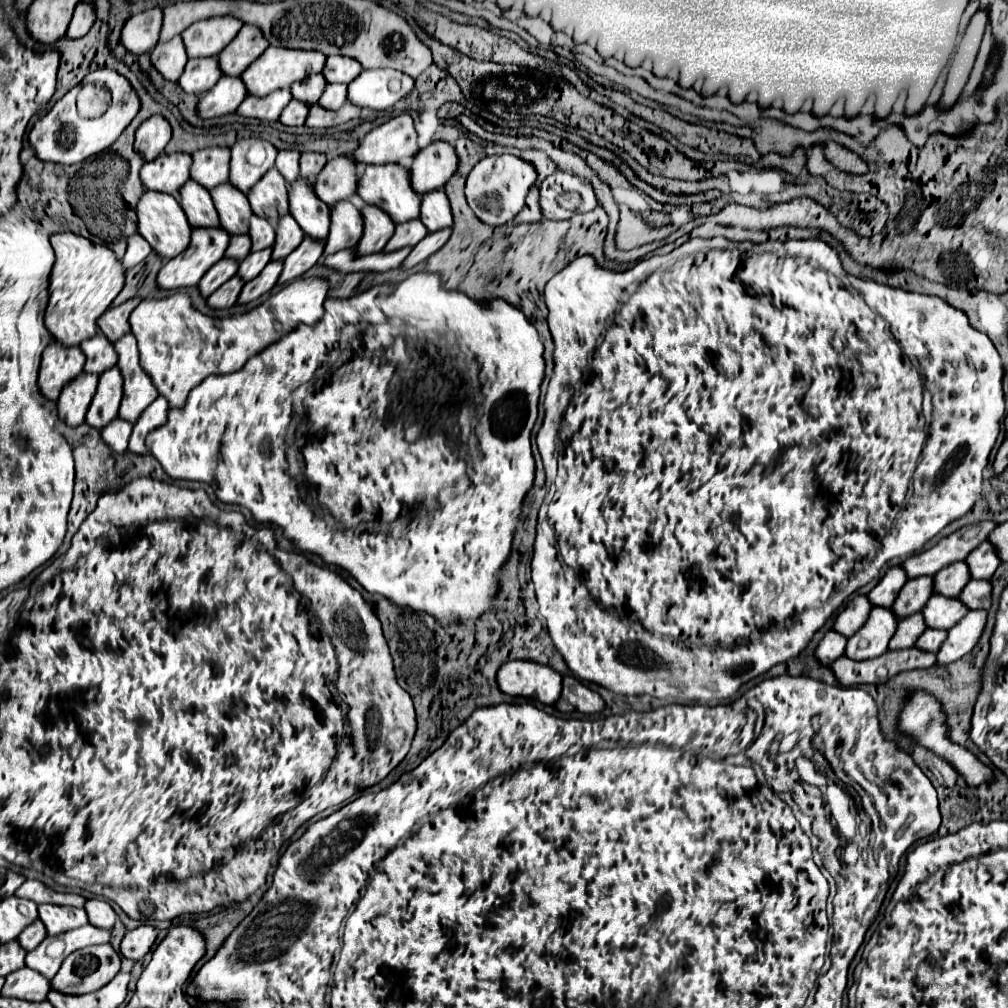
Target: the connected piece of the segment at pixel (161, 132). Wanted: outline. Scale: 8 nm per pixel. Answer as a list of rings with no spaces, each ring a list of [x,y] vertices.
[[[152,115],[138,127],[134,147],[144,155],[146,161],[152,161],[164,151],[170,139],[172,139],[170,123],[162,115]]]

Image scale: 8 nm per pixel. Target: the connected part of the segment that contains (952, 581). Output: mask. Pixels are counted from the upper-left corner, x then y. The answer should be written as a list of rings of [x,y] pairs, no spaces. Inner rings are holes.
[[[952,563],[948,567],[944,567],[944,571],[938,571],[934,575],[934,593],[940,593],[944,597],[958,597],[960,591],[966,587],[966,583],[970,581],[970,569],[964,563]]]

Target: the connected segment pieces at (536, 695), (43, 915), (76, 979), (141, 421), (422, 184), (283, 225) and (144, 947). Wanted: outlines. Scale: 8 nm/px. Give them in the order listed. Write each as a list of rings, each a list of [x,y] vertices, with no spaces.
[[[508,661],[498,671],[498,687],[508,695],[522,695],[546,705],[554,705],[562,695],[562,675],[536,661]]]
[[[38,905],[38,913],[42,923],[48,929],[48,935],[60,935],[64,931],[76,929],[88,923],[88,915],[84,909],[62,907],[62,905]]]
[[[92,945],[68,955],[68,959],[64,959],[60,967],[60,975],[56,975],[56,979],[52,979],[50,983],[56,991],[80,995],[98,991],[118,971],[120,955],[112,949],[112,945]]]
[[[158,397],[152,405],[146,407],[146,411],[138,417],[138,421],[134,423],[134,429],[132,429],[132,435],[130,435],[130,445],[128,449],[132,453],[138,453],[138,455],[144,455],[148,453],[146,445],[144,445],[144,437],[154,429],[154,427],[160,427],[164,421],[166,421],[166,411],[168,411],[168,401],[164,397]]]
[[[432,141],[428,147],[420,149],[410,171],[412,183],[420,193],[442,189],[448,179],[456,173],[458,155],[454,145],[448,141]]]
[[[286,215],[284,219],[280,219],[276,227],[276,243],[274,243],[272,259],[286,259],[302,243],[302,239],[304,239],[304,231],[300,229],[300,225],[292,215]]]
[[[140,925],[138,929],[132,929],[126,933],[126,937],[122,939],[120,951],[124,957],[138,961],[150,951],[154,941],[156,941],[156,929],[152,925]]]

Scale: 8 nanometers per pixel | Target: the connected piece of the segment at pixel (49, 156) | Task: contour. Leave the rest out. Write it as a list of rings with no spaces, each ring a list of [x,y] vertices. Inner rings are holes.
[[[98,69],[98,71],[92,71],[90,75],[86,75],[78,87],[68,91],[60,101],[54,103],[54,107],[40,121],[36,121],[36,125],[30,131],[30,143],[40,159],[62,163],[62,165],[74,165],[74,163],[80,163],[86,157],[96,155],[96,153],[104,151],[106,147],[110,147],[120,137],[120,133],[130,125],[130,121],[136,117],[138,111],[140,111],[140,97],[138,97],[136,89],[130,85],[130,81],[114,69]],[[92,79],[106,83],[106,87],[112,93],[112,103],[110,103],[108,111],[104,115],[100,115],[98,119],[82,119],[76,111],[76,93],[84,83],[88,83]]]

